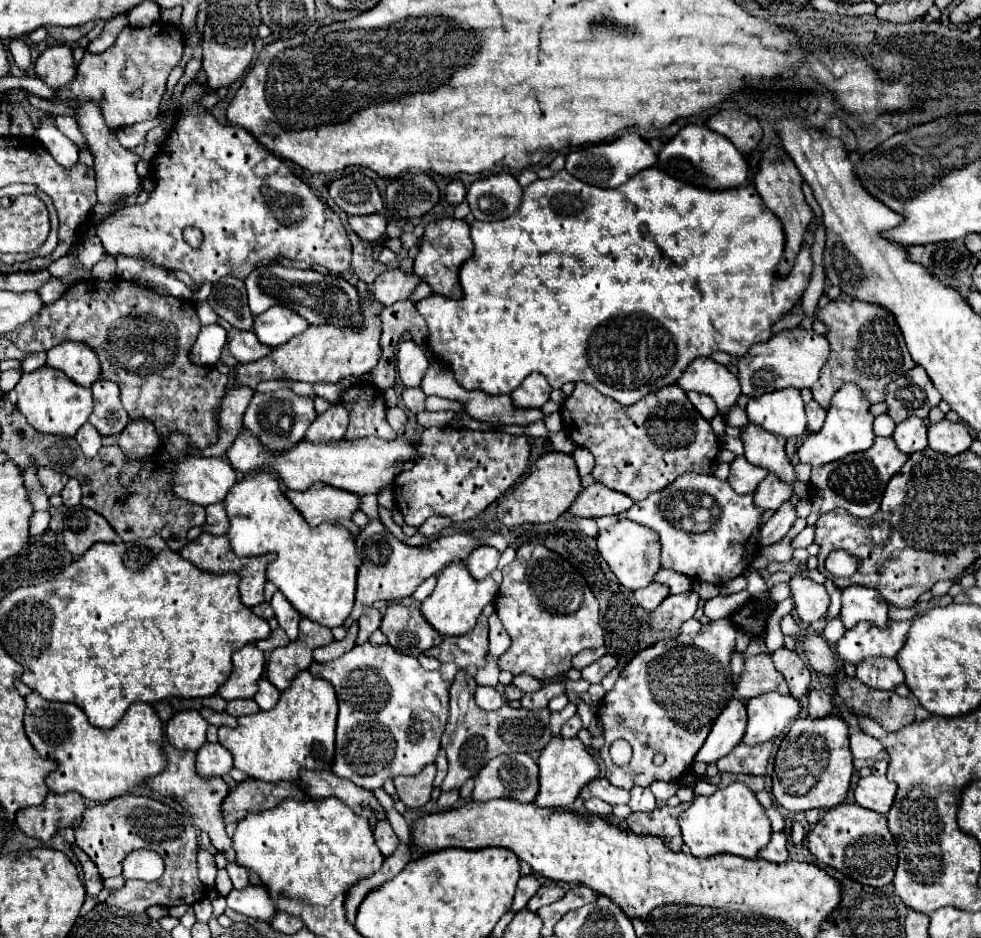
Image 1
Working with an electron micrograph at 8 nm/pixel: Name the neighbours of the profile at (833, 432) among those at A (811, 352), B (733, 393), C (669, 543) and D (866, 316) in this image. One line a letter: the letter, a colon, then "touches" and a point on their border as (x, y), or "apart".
A: apart
B: apart
C: apart
D: touches (856, 385)

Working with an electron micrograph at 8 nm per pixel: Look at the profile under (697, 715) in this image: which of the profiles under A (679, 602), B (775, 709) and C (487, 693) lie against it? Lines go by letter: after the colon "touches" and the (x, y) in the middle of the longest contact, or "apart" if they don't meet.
A: touches (672, 634)
B: apart
C: apart

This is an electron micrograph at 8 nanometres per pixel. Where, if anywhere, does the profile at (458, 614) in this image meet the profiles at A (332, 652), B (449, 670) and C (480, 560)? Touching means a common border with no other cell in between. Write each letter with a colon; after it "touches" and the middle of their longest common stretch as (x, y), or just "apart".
A: apart
B: apart
C: touches (472, 575)

